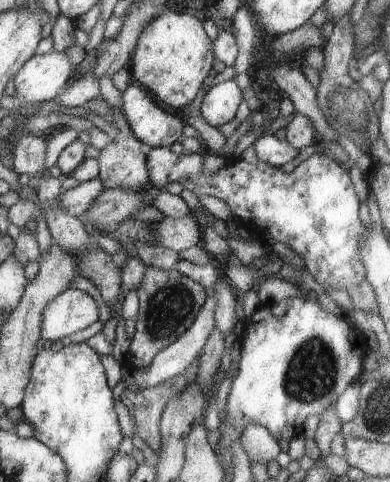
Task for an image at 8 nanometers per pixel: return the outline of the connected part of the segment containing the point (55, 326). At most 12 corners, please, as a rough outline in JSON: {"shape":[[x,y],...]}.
{"shape":[[68,288],[43,312],[52,343],[98,320],[98,303]]}

